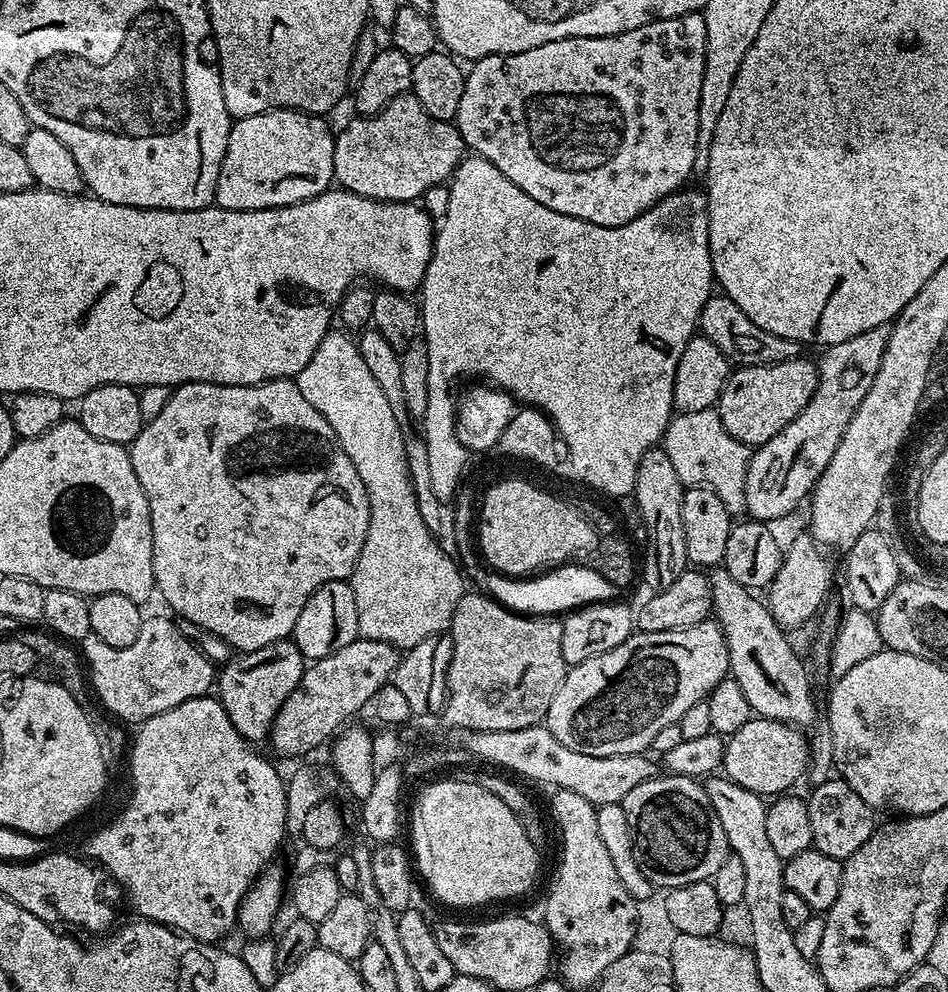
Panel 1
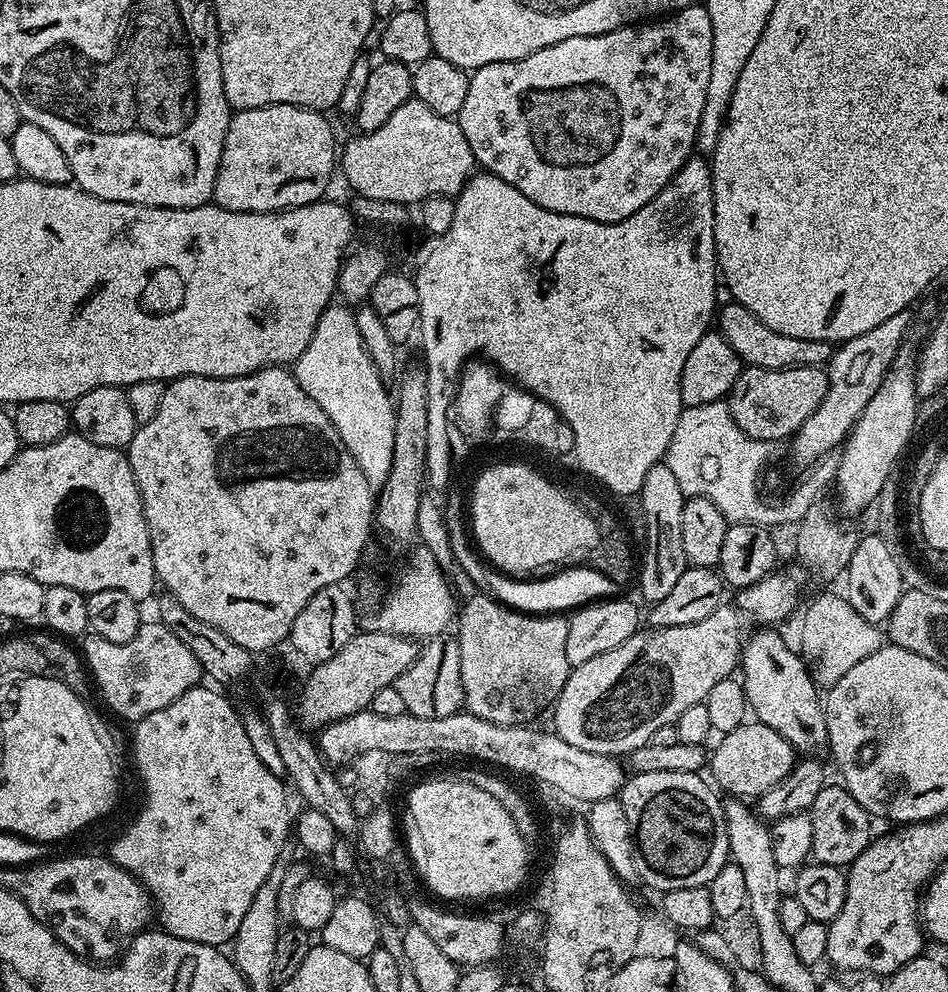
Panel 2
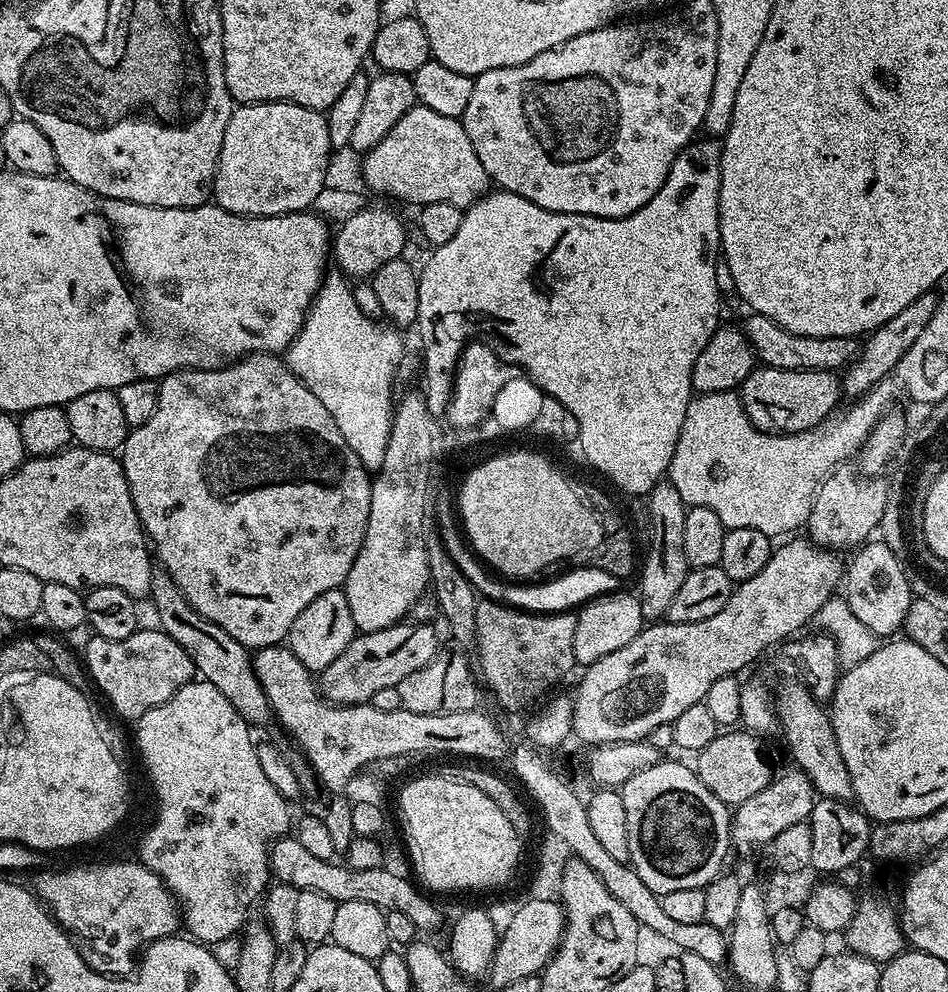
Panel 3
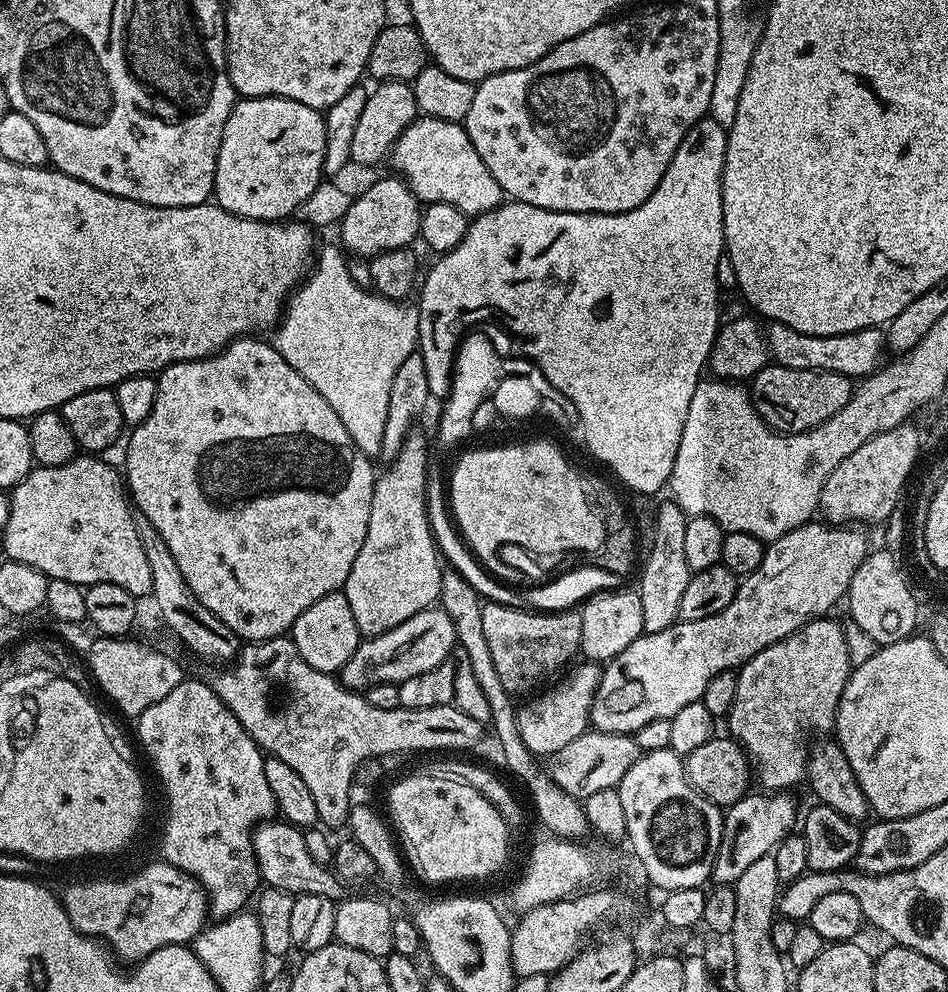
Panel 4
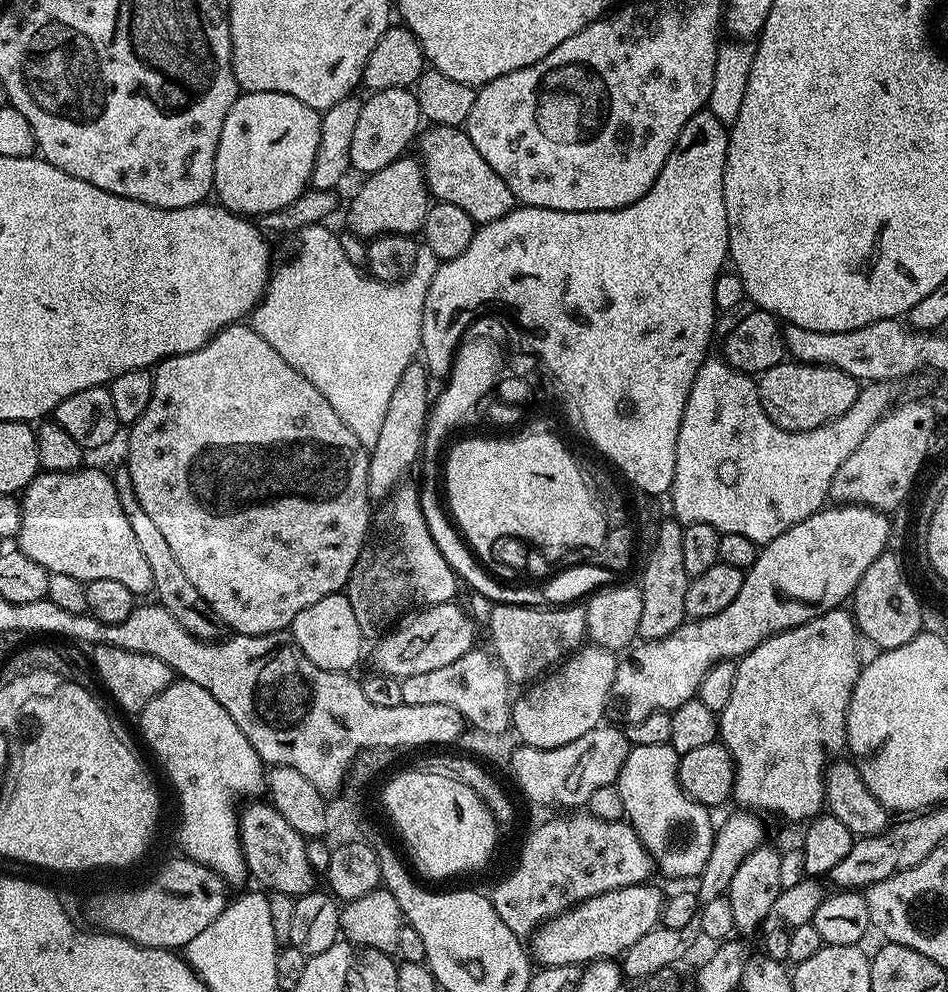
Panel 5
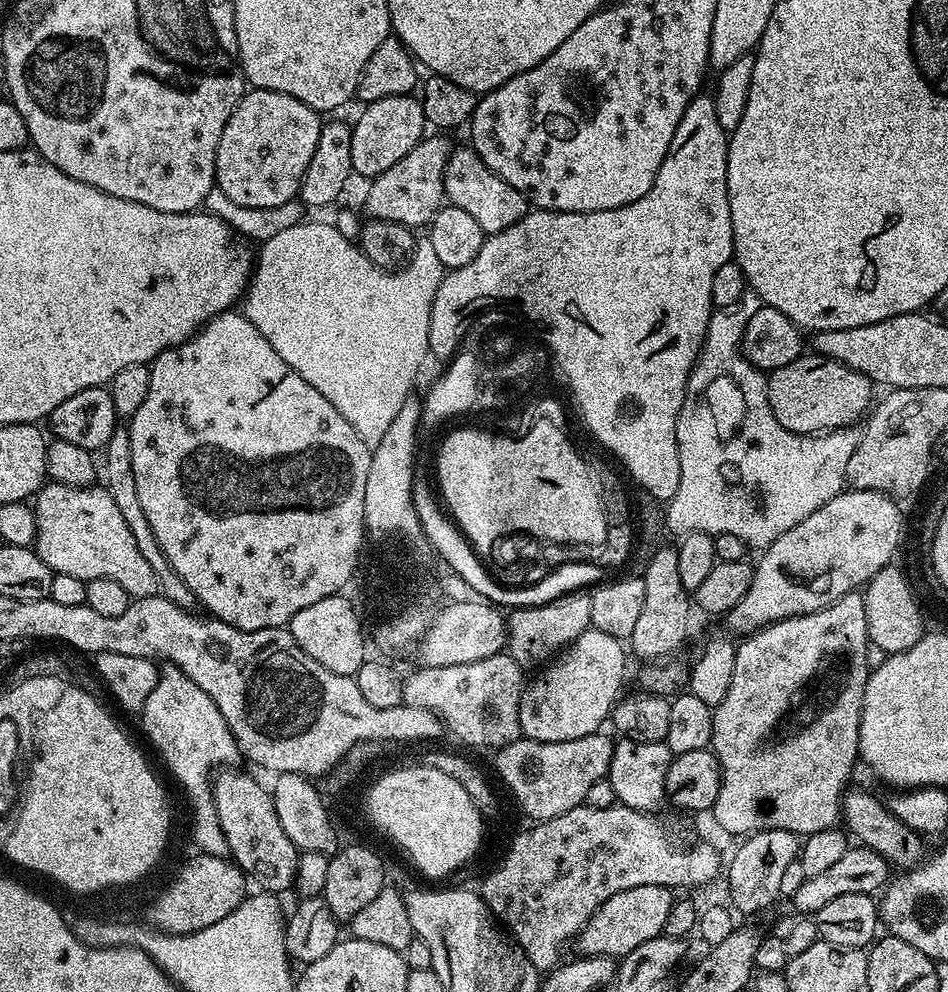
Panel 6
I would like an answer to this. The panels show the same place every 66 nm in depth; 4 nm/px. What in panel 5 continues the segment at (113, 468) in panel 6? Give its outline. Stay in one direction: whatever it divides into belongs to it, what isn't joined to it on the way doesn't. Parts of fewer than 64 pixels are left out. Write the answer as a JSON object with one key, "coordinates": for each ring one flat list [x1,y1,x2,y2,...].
{"coordinates":[[120,468,120,471,114,472,112,477,119,501,122,503,122,510,125,511,130,526,133,527,134,538,137,539,138,546,142,554,145,555,146,562,150,564,150,572,154,577,153,593,157,603,172,614,188,633,194,634,200,640,219,639,223,635,224,626,214,612,210,610,209,604,202,598,198,590,191,585,191,581,186,574,183,573,182,566,179,565,178,560,171,553,170,546,167,545,163,533,151,521,151,517,147,517,146,510,142,508,137,495,134,494,133,482,130,481,128,470]]}

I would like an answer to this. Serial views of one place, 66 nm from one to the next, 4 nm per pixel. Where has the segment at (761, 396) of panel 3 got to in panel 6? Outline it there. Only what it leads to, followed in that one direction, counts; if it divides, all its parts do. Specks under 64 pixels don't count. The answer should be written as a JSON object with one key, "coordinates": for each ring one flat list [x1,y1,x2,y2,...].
{"coordinates":[[801,354,794,362,790,362,790,366,776,368,767,377,768,401,774,418,778,418,786,430,805,434,853,427,857,423,856,419,860,415,863,417,873,403,872,381,858,374,858,370,850,370,850,366,842,366,842,362,834,362,834,358,808,355]]}

